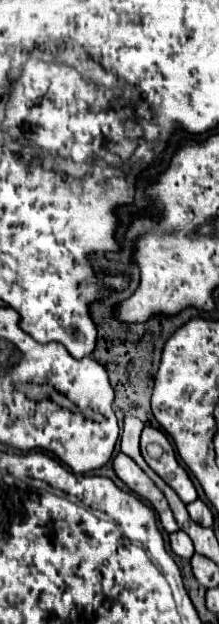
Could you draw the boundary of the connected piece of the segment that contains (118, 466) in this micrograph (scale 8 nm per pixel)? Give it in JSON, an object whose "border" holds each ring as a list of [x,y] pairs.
{"border":[[[118,453],[116,459],[112,461],[112,469],[118,475],[118,479],[136,495],[144,497],[146,501],[152,503],[152,507],[156,509],[156,513],[160,515],[160,523],[168,533],[178,531],[178,525],[172,517],[172,511],[168,509],[168,503],[164,501],[164,495],[160,493],[160,489],[150,481],[150,477],[124,453]]]}

